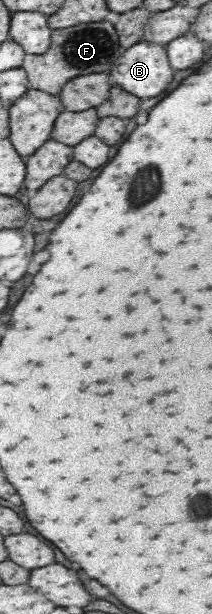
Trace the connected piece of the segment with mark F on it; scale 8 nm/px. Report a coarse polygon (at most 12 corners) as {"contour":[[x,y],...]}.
{"contour":[[111,22],[55,30],[26,54],[31,88],[57,94],[125,52]]}

